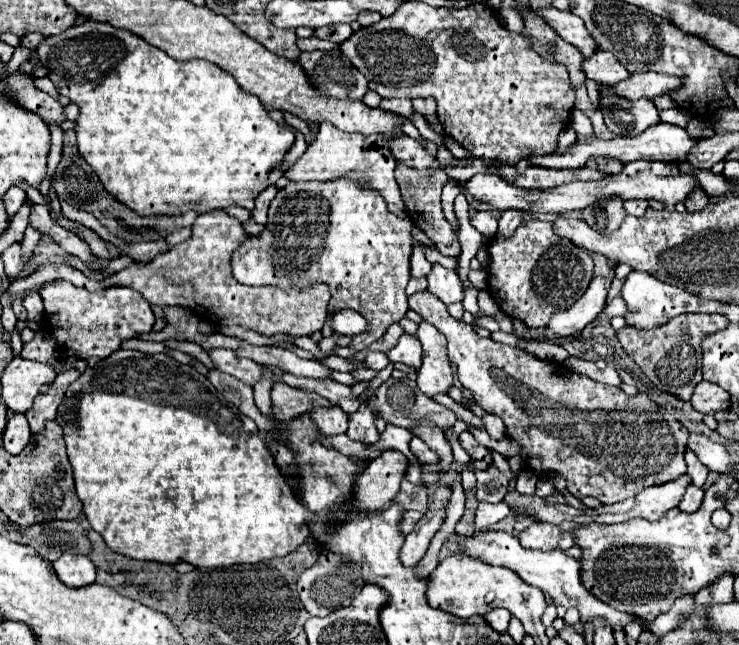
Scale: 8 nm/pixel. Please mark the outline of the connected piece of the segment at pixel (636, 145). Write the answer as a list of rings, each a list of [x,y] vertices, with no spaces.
[[[659,122],[653,128],[647,128],[639,136],[615,136],[613,140],[599,140],[599,138],[587,138],[577,140],[565,154],[543,154],[543,156],[531,156],[529,164],[533,166],[545,166],[545,168],[583,168],[587,158],[591,156],[609,156],[619,162],[633,162],[633,160],[663,160],[663,162],[685,162],[685,156],[689,156],[689,148],[697,144],[697,138],[691,138],[689,132],[675,124]]]

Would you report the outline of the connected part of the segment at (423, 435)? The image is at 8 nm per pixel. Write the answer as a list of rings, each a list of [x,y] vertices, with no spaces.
[[[425,424],[425,426],[417,426],[413,430],[415,436],[419,436],[429,448],[433,448],[439,456],[441,456],[441,464],[431,464],[423,470],[423,474],[431,474],[431,472],[443,472],[449,468],[449,464],[453,462],[453,454],[451,454],[451,446],[449,442],[445,440],[445,434],[437,428],[437,426],[431,426],[431,424]]]

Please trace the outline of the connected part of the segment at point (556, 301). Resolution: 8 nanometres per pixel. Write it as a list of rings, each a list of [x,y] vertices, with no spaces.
[[[527,220],[509,238],[497,234],[487,250],[487,292],[507,316],[527,326],[547,326],[553,312],[571,308],[593,280],[593,258],[589,252],[557,236],[553,222]]]

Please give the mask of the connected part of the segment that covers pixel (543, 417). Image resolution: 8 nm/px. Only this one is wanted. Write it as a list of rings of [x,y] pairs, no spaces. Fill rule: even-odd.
[[[417,292],[409,296],[409,308],[431,322],[447,338],[447,356],[449,362],[457,366],[457,378],[463,388],[471,390],[473,398],[489,414],[499,416],[505,422],[507,436],[517,440],[523,448],[521,458],[525,466],[535,474],[545,474],[557,470],[567,480],[567,490],[577,496],[595,496],[603,504],[615,504],[629,496],[639,494],[647,486],[665,484],[673,478],[685,474],[685,444],[687,430],[677,422],[665,408],[657,406],[647,394],[639,392],[637,396],[627,396],[621,388],[599,384],[587,376],[567,370],[559,362],[539,360],[521,348],[505,346],[477,336],[475,328],[463,320],[453,318],[447,312],[447,306],[433,298],[429,292]]]

